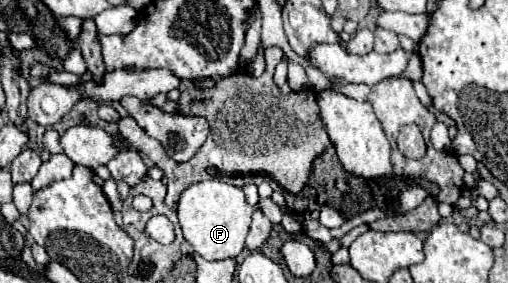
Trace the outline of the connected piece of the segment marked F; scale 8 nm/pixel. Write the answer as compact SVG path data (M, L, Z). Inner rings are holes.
M215 178L187 188L177 202L177 214L185 240L199 256L203 256L205 260L227 260L237 258L245 248L253 206L247 204L241 188Z

